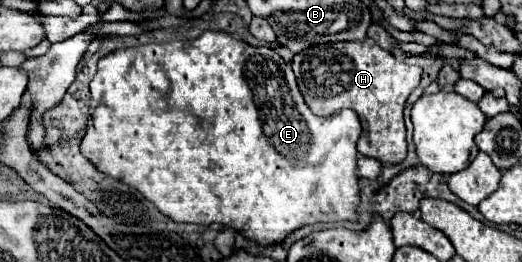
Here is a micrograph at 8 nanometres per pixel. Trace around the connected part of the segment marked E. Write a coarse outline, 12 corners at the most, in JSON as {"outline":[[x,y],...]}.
{"outline":[[226,31],[98,61],[82,153],[262,245],[356,219],[352,109]]}

